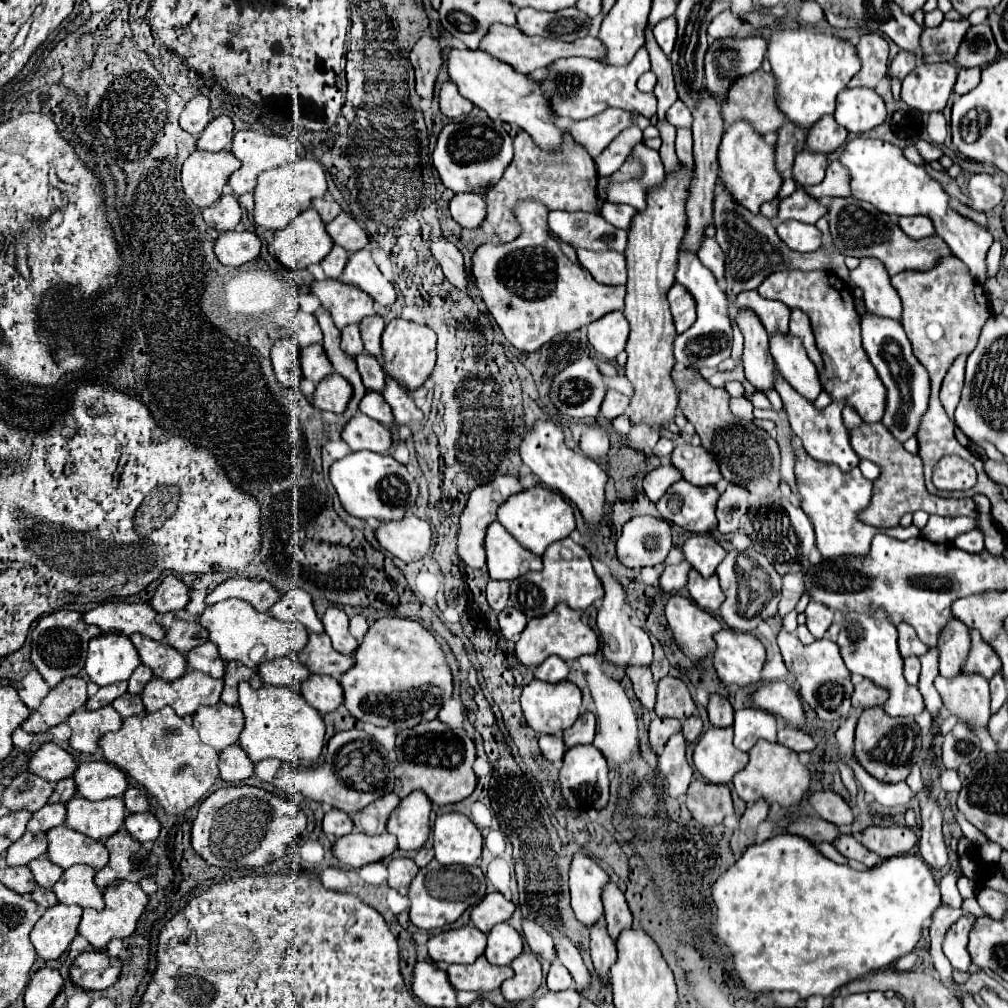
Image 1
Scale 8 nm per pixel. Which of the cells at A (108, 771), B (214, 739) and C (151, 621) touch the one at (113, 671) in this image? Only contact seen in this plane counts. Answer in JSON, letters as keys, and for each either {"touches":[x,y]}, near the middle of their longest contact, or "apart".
{"A":"apart","B":"apart","C":{"touches":[116,633]}}

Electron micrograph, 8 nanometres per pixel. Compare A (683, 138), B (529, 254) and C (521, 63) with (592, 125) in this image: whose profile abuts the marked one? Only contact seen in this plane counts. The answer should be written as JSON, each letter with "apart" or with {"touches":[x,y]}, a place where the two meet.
{"A":"apart","B":"apart","C":"apart"}

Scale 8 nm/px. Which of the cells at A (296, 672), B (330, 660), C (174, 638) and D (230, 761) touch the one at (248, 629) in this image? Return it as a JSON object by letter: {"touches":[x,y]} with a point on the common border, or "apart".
{"A":{"touches":[274,659]},"B":{"touches":[305,646]},"C":{"touches":[204,627]},"D":"apart"}

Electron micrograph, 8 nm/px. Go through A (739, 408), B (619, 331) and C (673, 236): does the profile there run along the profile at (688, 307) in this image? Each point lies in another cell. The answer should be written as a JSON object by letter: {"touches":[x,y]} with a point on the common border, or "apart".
{"A":"apart","B":"apart","C":{"touches":[670,309]}}

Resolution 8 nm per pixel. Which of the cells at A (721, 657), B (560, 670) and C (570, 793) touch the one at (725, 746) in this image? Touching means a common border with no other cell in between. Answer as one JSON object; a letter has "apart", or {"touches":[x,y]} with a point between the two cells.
{"A":"apart","B":"apart","C":"apart"}

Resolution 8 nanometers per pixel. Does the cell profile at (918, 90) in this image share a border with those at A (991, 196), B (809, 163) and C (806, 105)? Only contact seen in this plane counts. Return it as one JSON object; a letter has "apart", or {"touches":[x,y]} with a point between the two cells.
{"A":"apart","B":"apart","C":"apart"}

